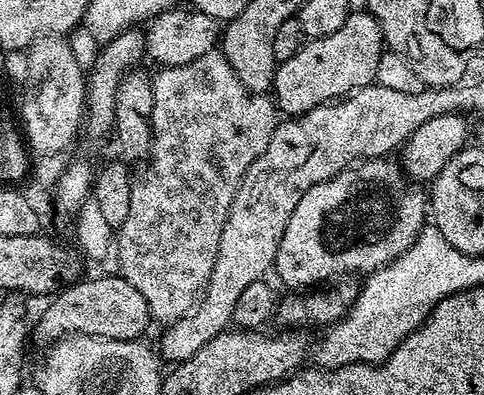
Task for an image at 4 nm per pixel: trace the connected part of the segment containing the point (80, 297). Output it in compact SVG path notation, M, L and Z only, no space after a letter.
M121 274L113 275L98 276L95 280L82 278L63 287L43 310L42 317L38 320L38 328L36 324L36 332L39 332L46 342L60 340L67 334L117 340L137 340L145 337L146 327L151 327L152 321L148 302L144 302L144 294L140 294L140 290L136 290L136 286L132 286L132 282L125 280Z

